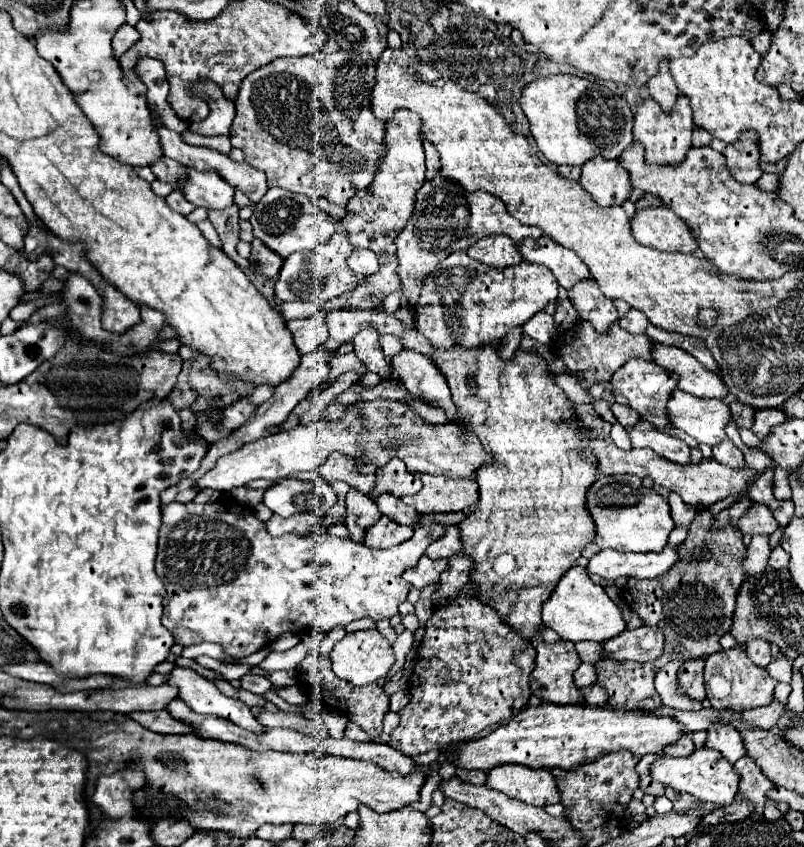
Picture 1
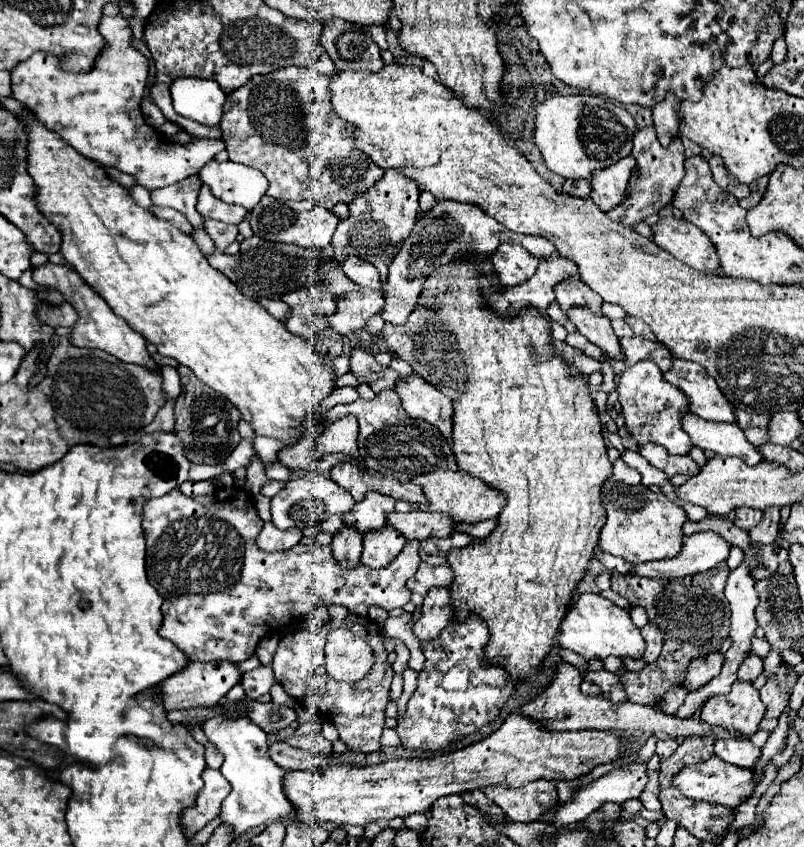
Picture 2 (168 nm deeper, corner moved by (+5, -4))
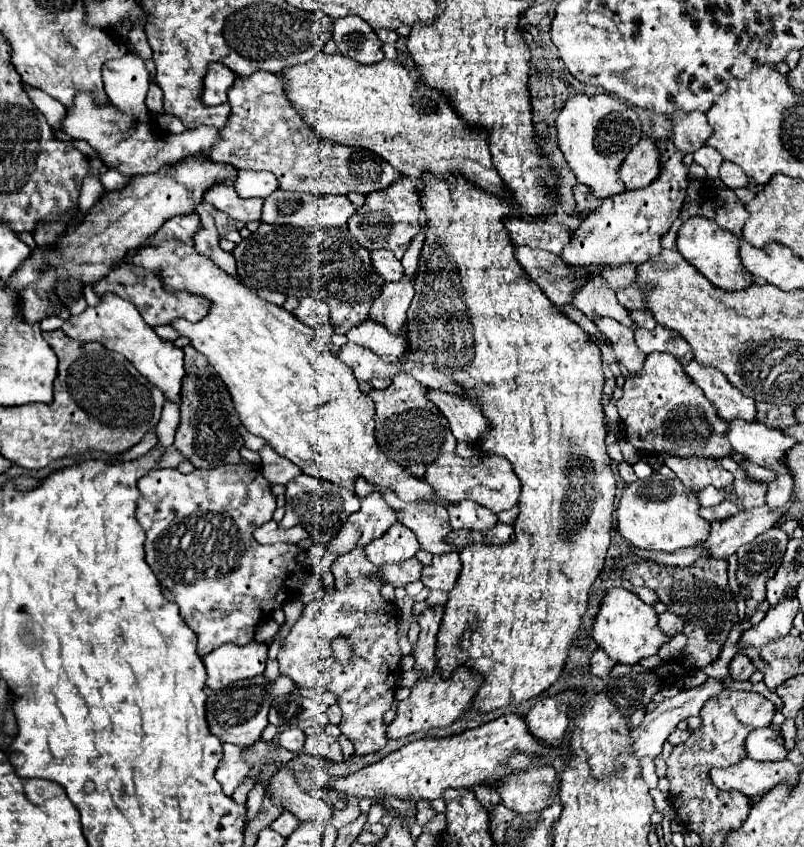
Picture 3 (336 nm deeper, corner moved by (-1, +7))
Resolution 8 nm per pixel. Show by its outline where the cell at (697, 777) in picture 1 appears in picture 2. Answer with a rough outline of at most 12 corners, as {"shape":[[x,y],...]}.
{"shape":[[711,756],[673,774],[683,796],[725,808],[753,794],[753,774]]}

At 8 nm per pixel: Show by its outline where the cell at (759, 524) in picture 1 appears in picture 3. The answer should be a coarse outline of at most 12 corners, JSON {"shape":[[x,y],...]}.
{"shape":[[719,459],[735,475],[733,487],[745,509],[765,503],[767,485],[749,479],[735,459]]}

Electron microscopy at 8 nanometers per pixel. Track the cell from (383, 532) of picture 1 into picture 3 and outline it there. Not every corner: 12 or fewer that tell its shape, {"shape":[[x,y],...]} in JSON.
{"shape":[[395,523],[367,545],[367,559],[381,567],[415,557],[419,541]]}

